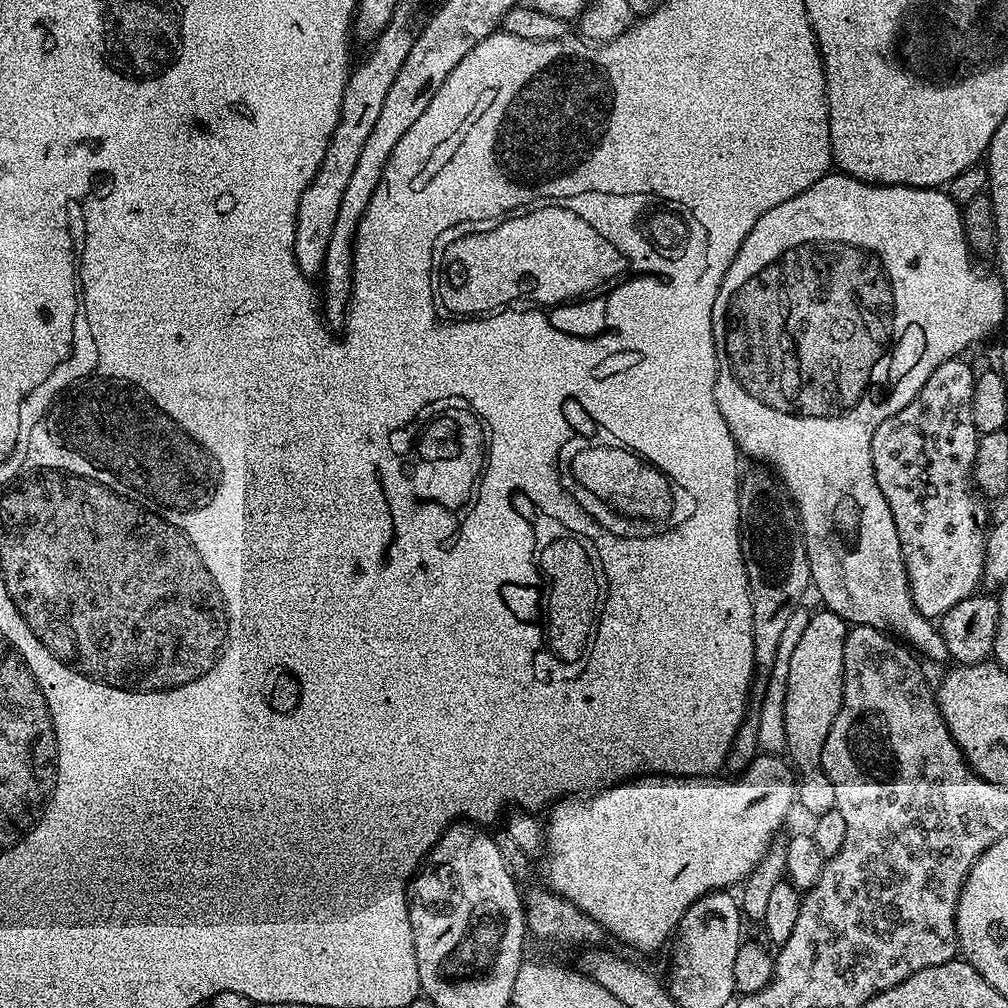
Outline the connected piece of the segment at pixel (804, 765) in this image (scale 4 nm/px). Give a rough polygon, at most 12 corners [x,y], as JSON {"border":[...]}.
{"border":[[809,617],[791,654],[785,749],[797,801],[836,807],[821,766],[844,699],[847,621]]}

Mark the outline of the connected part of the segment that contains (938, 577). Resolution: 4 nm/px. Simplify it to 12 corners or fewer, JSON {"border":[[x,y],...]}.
{"border":[[942,362],[874,430],[912,601],[981,587],[976,378]]}

